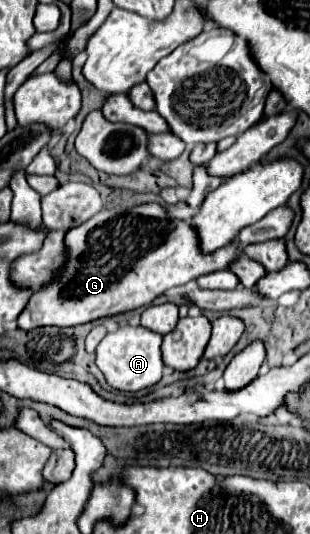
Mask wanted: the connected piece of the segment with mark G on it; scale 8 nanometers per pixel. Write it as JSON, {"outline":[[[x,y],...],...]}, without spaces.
{"outline":[[[143,204],[133,208],[133,224],[119,224],[125,222],[123,214],[117,216],[117,228],[107,224],[111,220],[111,212],[103,210],[95,214],[91,220],[83,222],[81,226],[73,228],[67,232],[67,248],[69,248],[69,260],[63,270],[63,276],[49,286],[41,288],[37,294],[31,296],[27,302],[25,310],[17,318],[17,326],[25,332],[41,328],[41,326],[57,326],[57,328],[69,328],[69,326],[79,326],[87,324],[99,318],[107,316],[117,316],[125,314],[129,310],[137,310],[143,306],[149,306],[157,296],[161,296],[165,290],[173,286],[183,286],[189,280],[195,280],[197,276],[211,274],[217,270],[225,270],[233,258],[237,258],[237,250],[231,244],[229,254],[223,256],[225,252],[205,256],[197,248],[197,234],[189,228],[187,222],[183,220],[171,220],[163,208],[157,204]]]}

